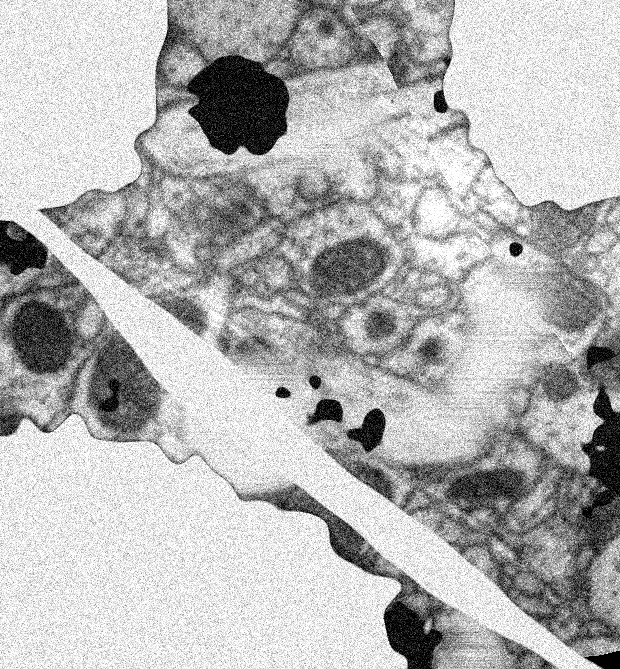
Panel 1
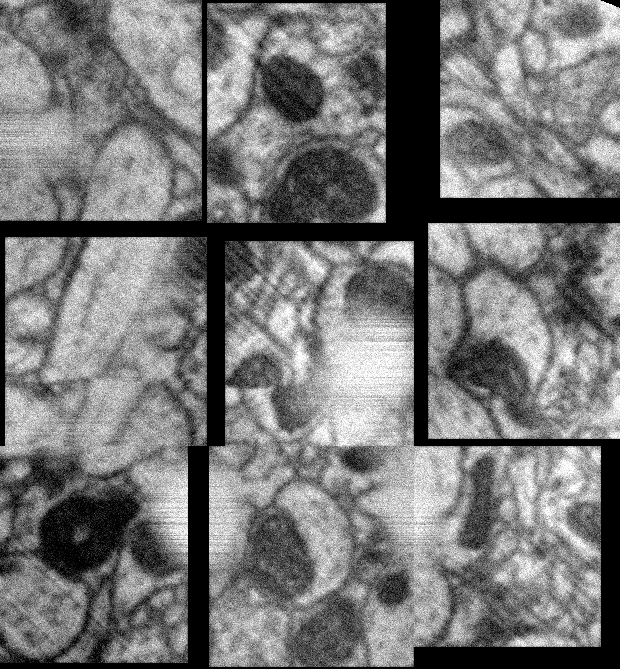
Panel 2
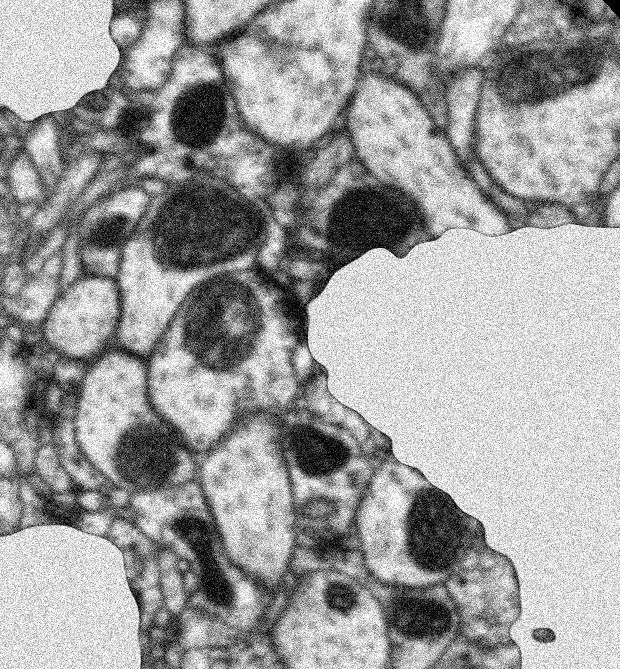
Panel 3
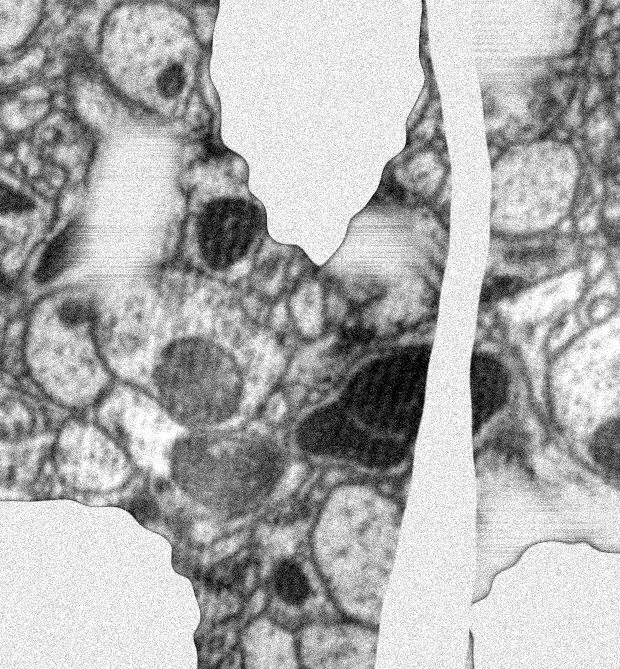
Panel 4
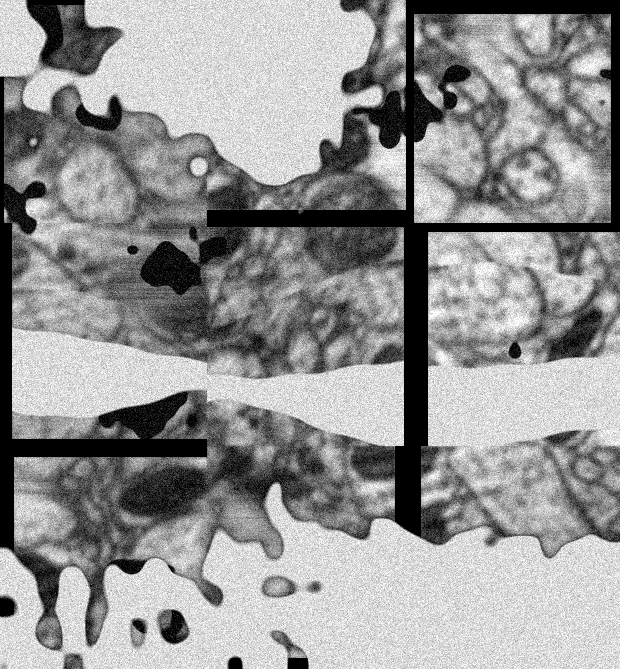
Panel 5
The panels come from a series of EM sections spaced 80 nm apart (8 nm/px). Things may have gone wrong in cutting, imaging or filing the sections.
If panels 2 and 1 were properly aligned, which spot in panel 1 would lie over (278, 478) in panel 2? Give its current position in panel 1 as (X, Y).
(463, 265)

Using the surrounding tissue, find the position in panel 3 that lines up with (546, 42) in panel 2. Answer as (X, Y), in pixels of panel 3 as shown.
(3, 161)

